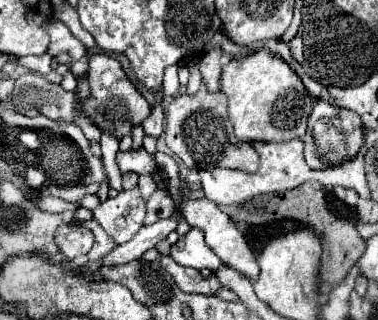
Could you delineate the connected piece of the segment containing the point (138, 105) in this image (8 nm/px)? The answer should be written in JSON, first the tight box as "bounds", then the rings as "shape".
{"bounds":[84,53,150,131],"shape":[[[92,53],[88,57],[88,85],[90,85],[90,101],[84,111],[94,119],[100,129],[114,131],[132,131],[134,125],[140,125],[144,117],[150,113],[150,103],[136,89],[136,85],[126,77],[122,65],[104,53]]]}

